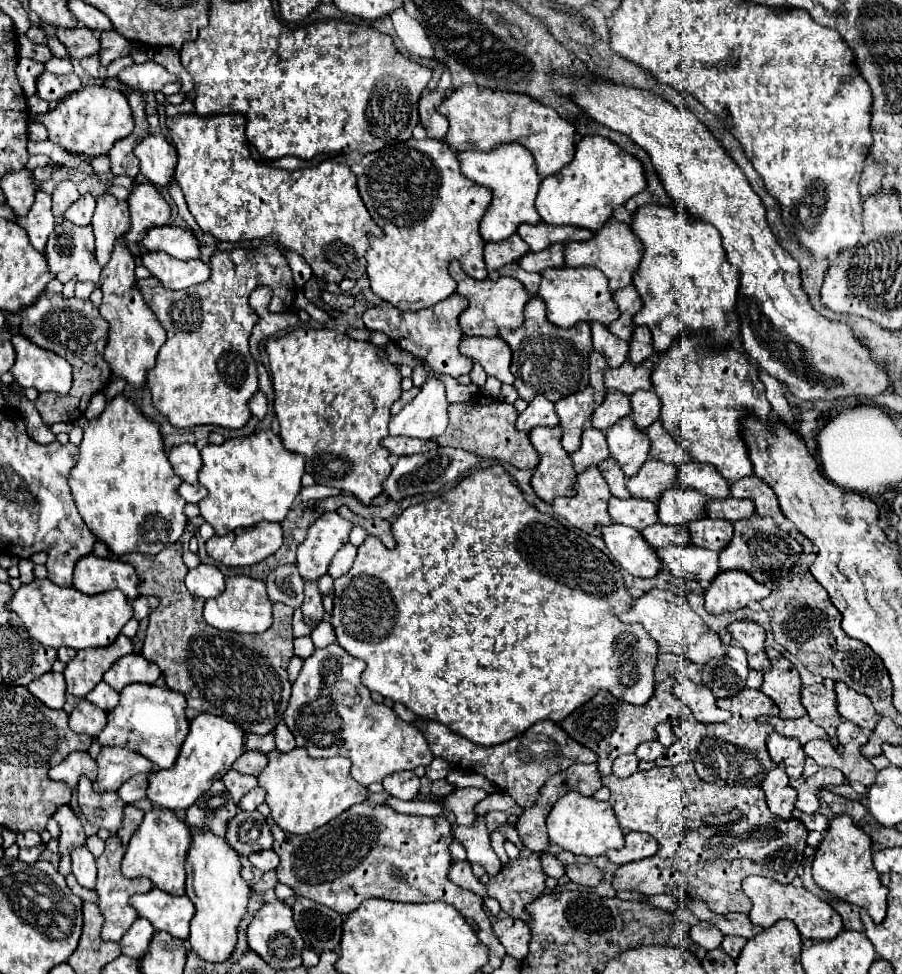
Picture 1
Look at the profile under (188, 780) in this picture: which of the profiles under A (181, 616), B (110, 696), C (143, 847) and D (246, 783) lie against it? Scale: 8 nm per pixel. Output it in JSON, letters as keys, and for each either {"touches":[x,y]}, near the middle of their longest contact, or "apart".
{"A":{"touches":[220,717]},"B":"apart","C":{"touches":[164,807]},"D":{"touches":[224,772]}}

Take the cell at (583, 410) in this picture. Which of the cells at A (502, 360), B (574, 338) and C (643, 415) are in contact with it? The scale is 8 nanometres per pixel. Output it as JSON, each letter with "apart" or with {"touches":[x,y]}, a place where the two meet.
{"A":"apart","B":{"touches":[571,393]},"C":"apart"}

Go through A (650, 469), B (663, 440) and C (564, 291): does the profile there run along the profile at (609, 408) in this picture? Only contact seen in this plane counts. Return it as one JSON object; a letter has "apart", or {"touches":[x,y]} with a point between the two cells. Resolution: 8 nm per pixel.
{"A":"apart","B":"apart","C":"apart"}

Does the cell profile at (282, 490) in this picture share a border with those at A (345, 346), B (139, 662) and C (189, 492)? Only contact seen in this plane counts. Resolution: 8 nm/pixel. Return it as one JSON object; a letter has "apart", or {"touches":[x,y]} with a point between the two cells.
{"A":{"touches":[293,451]},"B":"apart","C":{"touches":[206,494]}}

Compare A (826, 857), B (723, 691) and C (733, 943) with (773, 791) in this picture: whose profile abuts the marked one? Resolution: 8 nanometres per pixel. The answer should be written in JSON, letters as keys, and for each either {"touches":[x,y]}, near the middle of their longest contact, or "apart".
{"A":"apart","B":"apart","C":"apart"}

